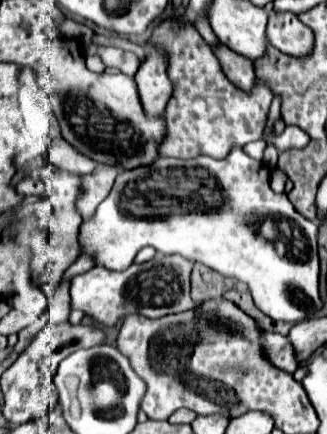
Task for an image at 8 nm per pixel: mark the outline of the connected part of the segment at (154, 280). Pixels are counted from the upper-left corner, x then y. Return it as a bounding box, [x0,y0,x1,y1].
[71,256,195,328]

